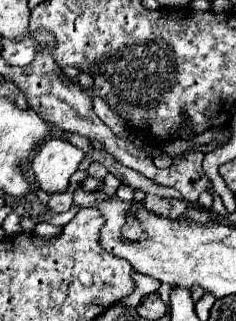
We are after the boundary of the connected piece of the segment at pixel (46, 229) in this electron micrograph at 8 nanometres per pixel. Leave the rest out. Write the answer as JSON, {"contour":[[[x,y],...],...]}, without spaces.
{"contour":[[[40,222],[40,224],[36,224],[36,228],[34,228],[34,232],[38,234],[38,236],[46,236],[46,238],[54,238],[54,236],[58,236],[60,232],[62,232],[62,226],[54,226],[54,224],[48,224],[48,222]]]}

